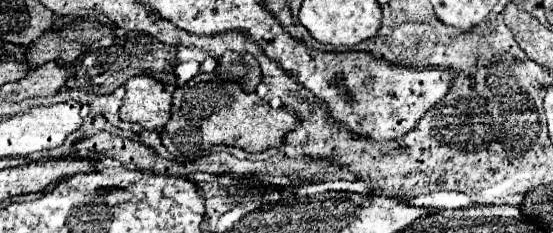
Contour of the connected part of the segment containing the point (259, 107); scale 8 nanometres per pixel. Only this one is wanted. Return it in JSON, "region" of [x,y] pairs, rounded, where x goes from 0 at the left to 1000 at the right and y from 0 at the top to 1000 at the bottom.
{"region":[[[362,313],[347,330],[333,373],[322,373],[311,399],[311,476],[307,476],[307,519],[293,554],[289,597],[293,622],[304,639],[315,691],[336,700],[362,665],[365,648],[376,648],[387,622],[416,622],[416,631],[434,631],[448,657],[474,657],[488,631],[506,631],[510,588],[535,545],[535,502],[521,485],[521,468],[492,468],[485,433],[470,425],[463,399],[445,399],[430,356],[420,348],[398,348],[387,313]]]}

